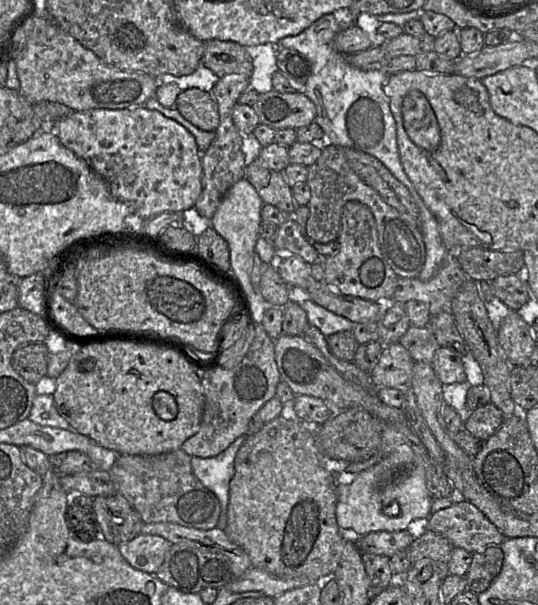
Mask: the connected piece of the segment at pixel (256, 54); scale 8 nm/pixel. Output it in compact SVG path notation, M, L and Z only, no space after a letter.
M266 43L244 47L253 62L253 72L249 77L249 89L254 89L259 94L272 91L272 76L278 70L276 55L279 45L277 43Z

